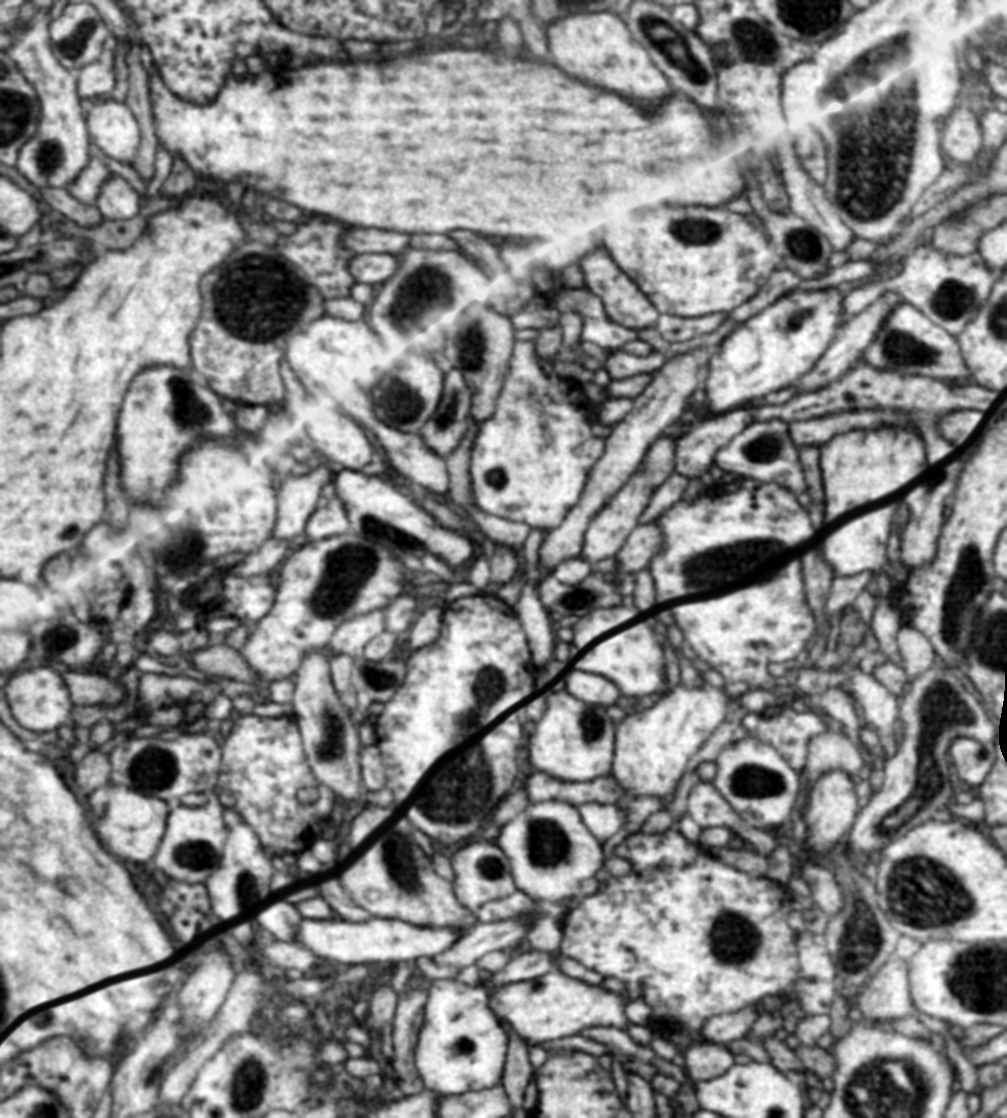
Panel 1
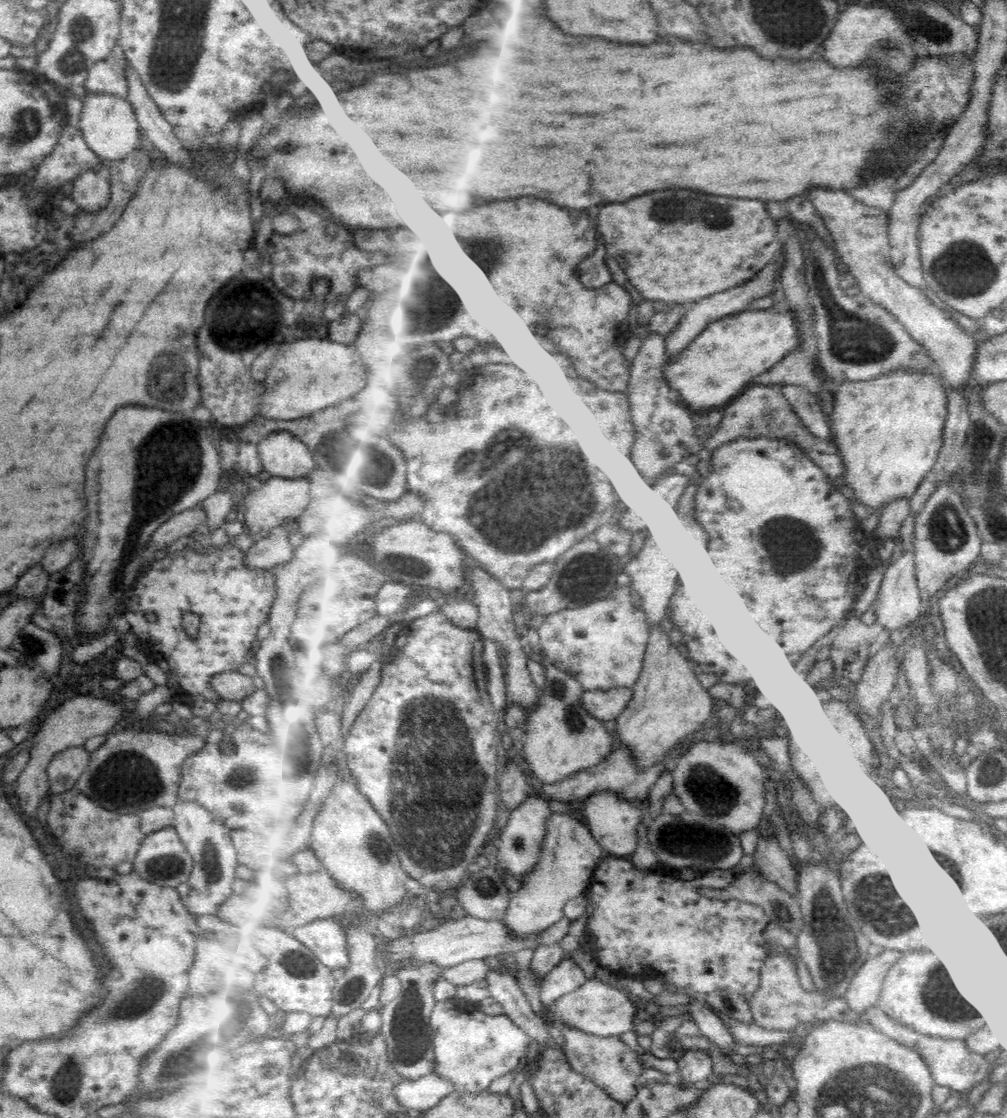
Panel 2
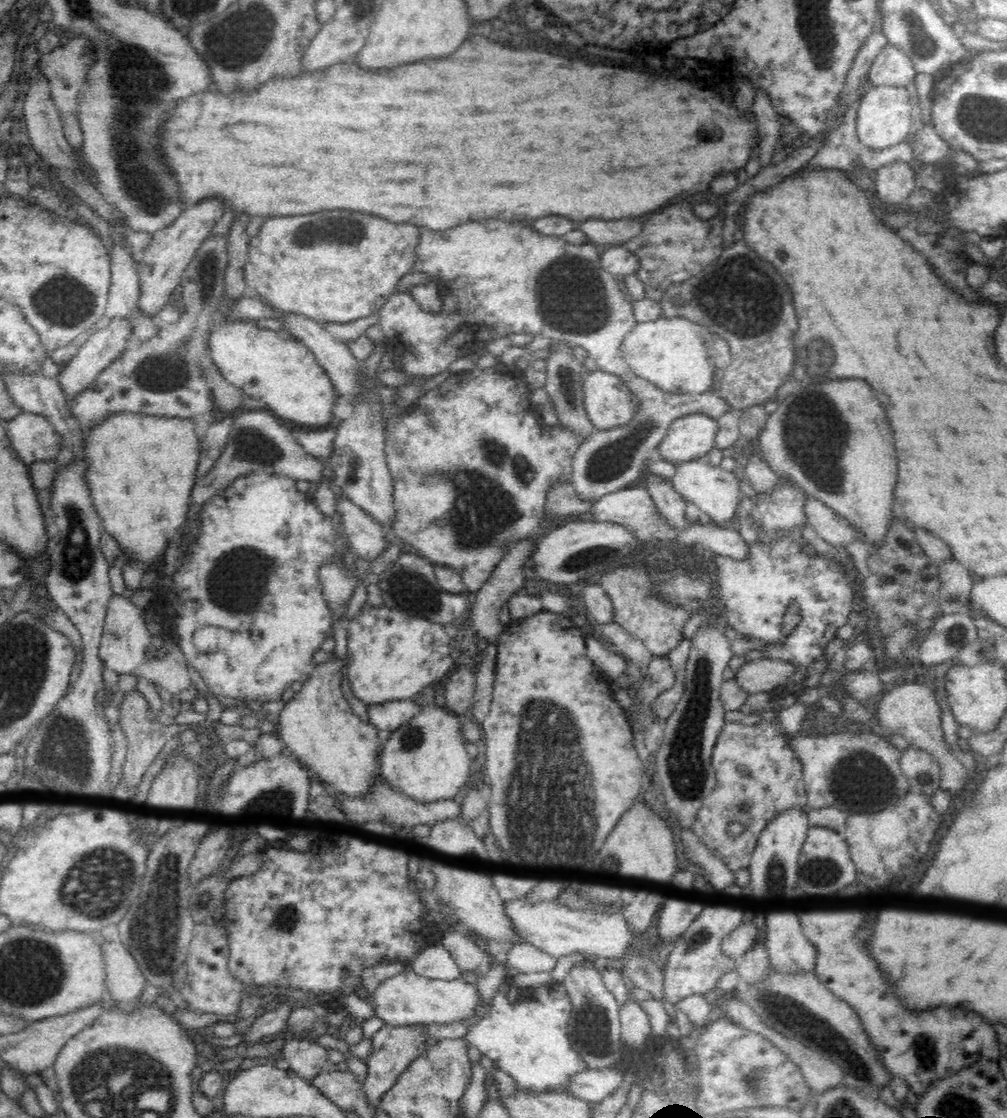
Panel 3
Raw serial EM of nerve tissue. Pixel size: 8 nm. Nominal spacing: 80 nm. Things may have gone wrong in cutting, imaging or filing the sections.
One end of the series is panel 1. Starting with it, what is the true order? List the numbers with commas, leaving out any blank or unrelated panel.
1, 3, 2

